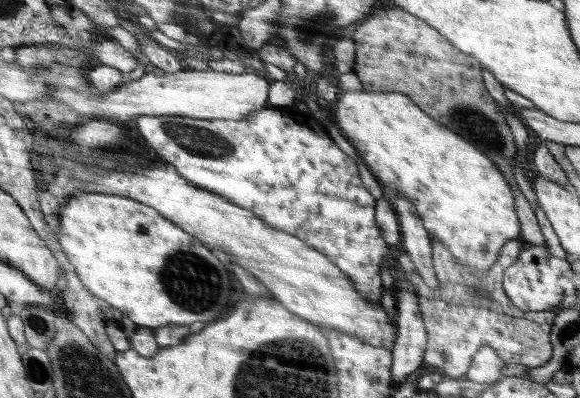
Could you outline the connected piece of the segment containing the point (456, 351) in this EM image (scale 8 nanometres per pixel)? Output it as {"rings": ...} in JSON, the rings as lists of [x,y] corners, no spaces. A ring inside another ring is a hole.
{"rings":[[[511,240],[504,251],[500,250],[500,263],[485,274],[479,276],[457,262],[455,256],[443,244],[432,241],[432,265],[437,279],[437,288],[426,284],[419,274],[411,257],[401,251],[395,259],[416,290],[419,310],[428,335],[423,361],[426,364],[444,370],[444,377],[462,378],[474,362],[475,355],[484,347],[492,347],[505,364],[518,364],[538,368],[550,362],[552,345],[550,345],[554,311],[559,309],[526,312],[516,307],[503,287],[503,275],[520,255],[524,243]]]}

